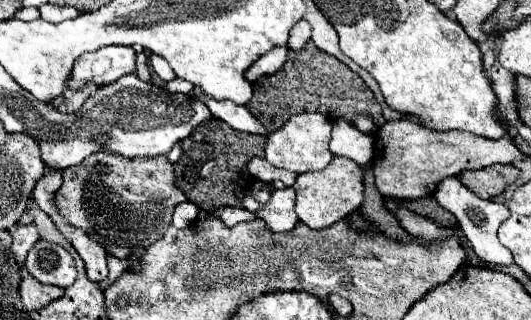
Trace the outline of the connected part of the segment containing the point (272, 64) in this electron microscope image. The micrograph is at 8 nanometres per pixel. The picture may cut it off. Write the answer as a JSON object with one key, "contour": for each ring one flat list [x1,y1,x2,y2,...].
{"contour":[[284,47,284,49,274,49,272,53,266,53,264,57,260,57,260,59,245,72,245,78,247,81,254,83,256,79,260,79,260,77,264,77,264,75,276,73,276,71,284,65,286,53,288,53,288,47]]}

